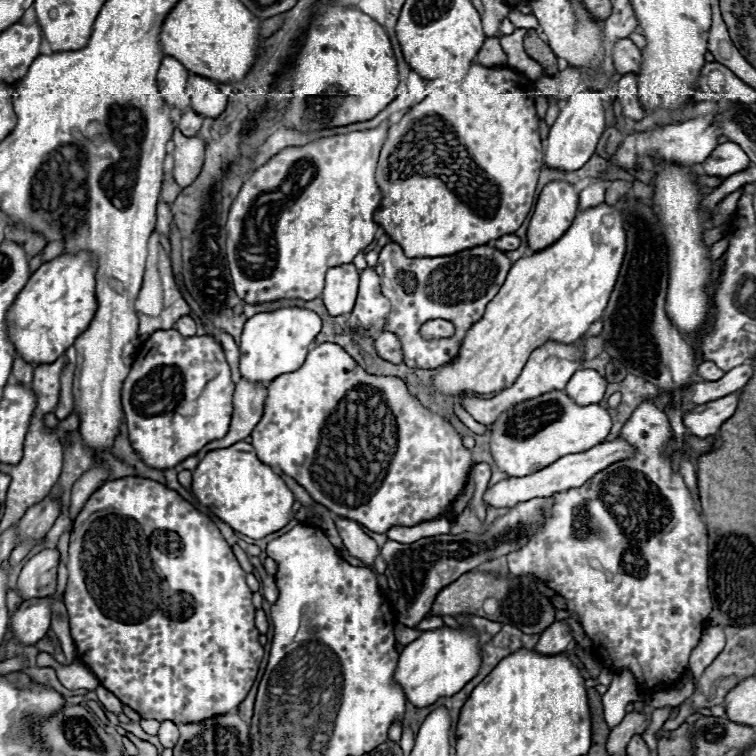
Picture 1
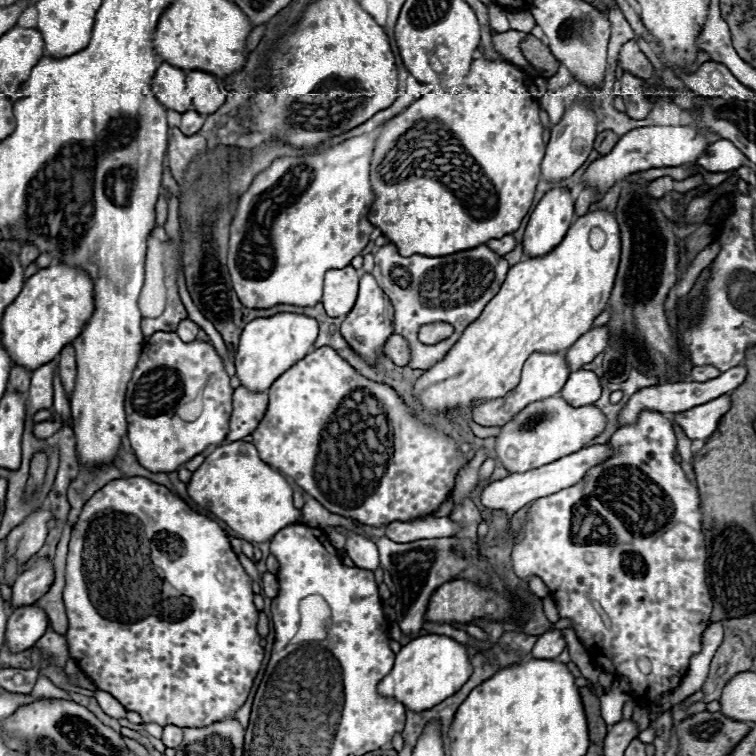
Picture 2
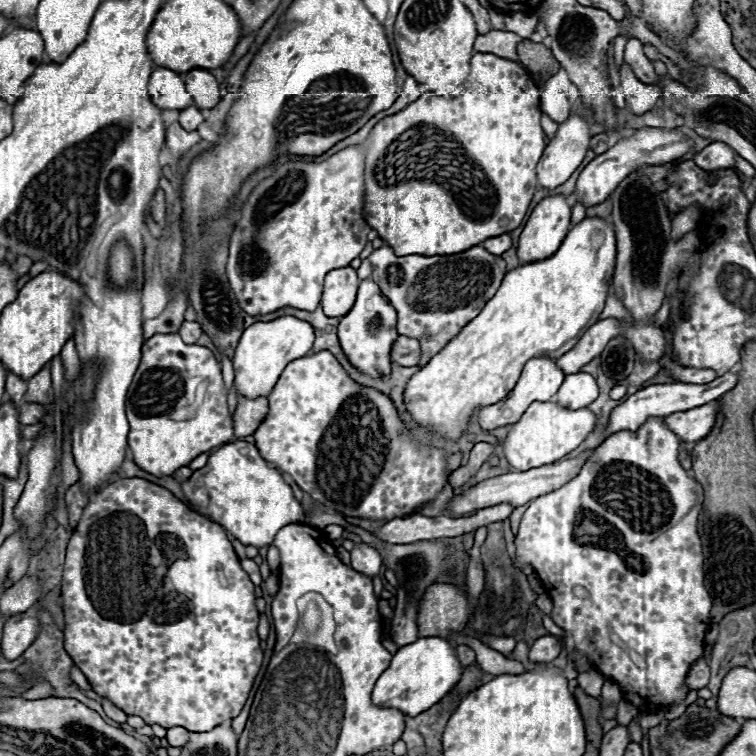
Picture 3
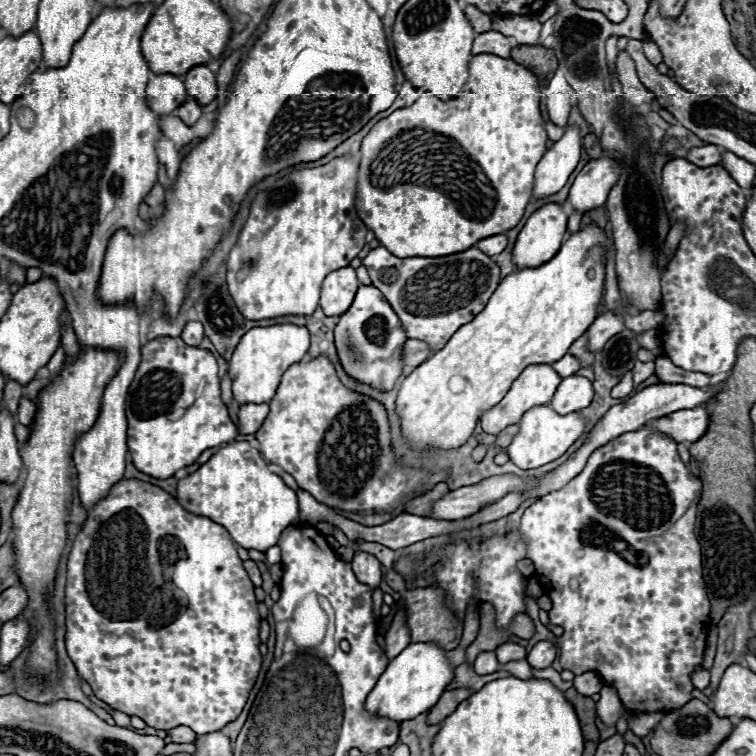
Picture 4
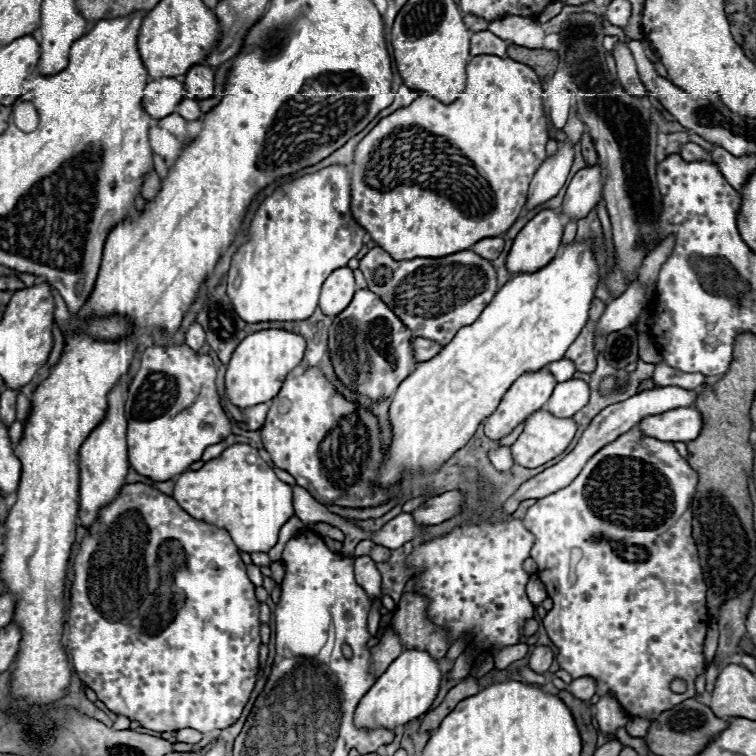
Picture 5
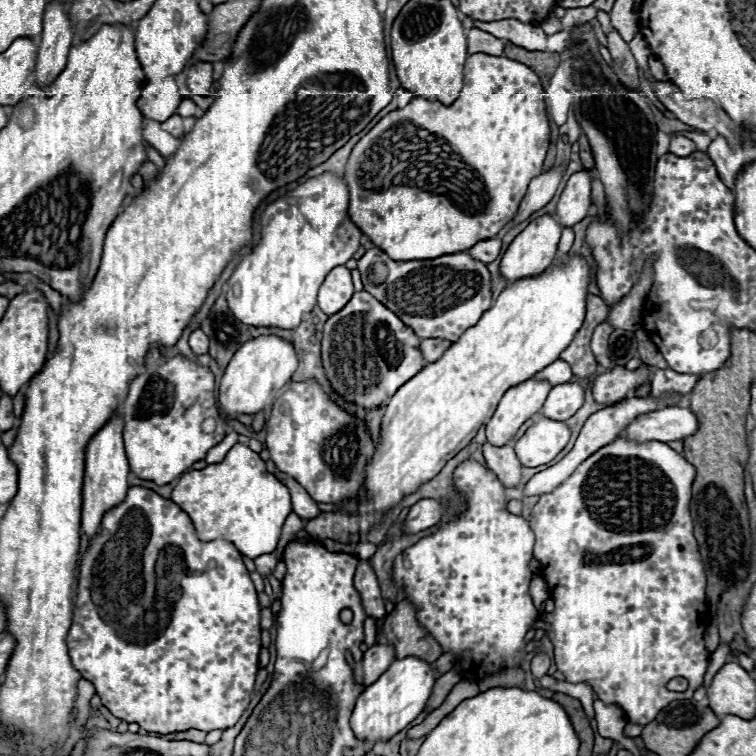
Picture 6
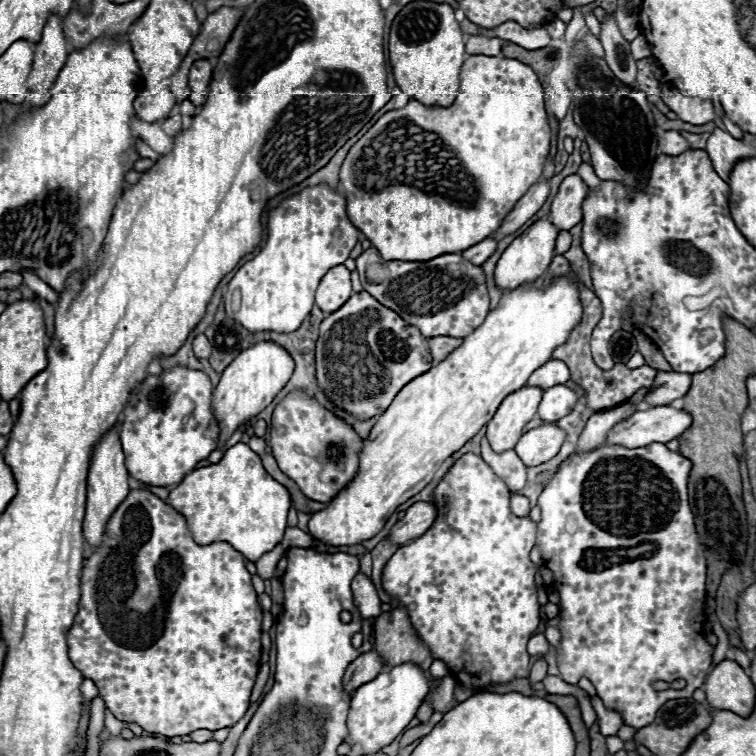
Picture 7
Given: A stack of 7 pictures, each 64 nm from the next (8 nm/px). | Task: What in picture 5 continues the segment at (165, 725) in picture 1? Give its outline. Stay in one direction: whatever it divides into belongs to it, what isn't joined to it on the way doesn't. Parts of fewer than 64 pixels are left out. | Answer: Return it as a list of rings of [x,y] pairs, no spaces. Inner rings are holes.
[[[182,728],[182,730],[176,730],[176,740],[178,742],[188,742],[188,744],[196,744],[202,740],[202,734],[192,730],[192,728]]]

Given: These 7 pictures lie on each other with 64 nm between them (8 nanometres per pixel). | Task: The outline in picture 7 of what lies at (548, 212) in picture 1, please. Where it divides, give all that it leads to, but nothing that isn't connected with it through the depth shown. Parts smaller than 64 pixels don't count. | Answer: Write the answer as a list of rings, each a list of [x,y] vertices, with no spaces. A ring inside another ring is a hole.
[[[542,218],[534,222],[530,228],[526,228],[518,238],[514,238],[514,242],[504,250],[504,254],[500,256],[496,264],[496,272],[494,272],[496,286],[500,286],[502,290],[514,290],[516,286],[522,286],[524,282],[538,280],[548,270],[554,258],[554,246],[556,246],[558,232],[560,230],[548,218]]]

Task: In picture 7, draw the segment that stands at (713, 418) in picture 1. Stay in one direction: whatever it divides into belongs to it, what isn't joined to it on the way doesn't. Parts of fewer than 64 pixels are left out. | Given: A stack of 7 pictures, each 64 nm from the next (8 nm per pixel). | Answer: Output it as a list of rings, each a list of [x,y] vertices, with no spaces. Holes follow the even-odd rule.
[[[656,406],[650,410],[638,410],[632,418],[614,426],[606,444],[620,444],[628,448],[648,446],[652,442],[670,442],[680,438],[692,426],[692,416],[686,410],[672,406]]]

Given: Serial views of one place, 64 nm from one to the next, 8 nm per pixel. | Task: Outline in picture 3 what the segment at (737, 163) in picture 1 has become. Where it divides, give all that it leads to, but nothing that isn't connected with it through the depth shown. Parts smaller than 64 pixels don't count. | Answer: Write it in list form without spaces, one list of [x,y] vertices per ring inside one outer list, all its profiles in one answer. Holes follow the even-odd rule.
[[[712,142],[704,150],[694,154],[692,160],[704,170],[726,170],[726,168],[734,168],[736,156],[738,154],[728,144]]]

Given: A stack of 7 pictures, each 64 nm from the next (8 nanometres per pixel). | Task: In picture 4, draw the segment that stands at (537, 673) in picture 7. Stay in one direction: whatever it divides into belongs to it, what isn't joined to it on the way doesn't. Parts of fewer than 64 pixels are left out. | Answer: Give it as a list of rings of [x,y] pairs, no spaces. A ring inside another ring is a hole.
[[[540,640],[540,642],[536,642],[534,648],[528,652],[526,660],[528,660],[530,666],[534,666],[534,668],[548,668],[548,666],[554,662],[556,652],[558,652],[558,648],[556,648],[554,642],[550,642],[550,640]]]

